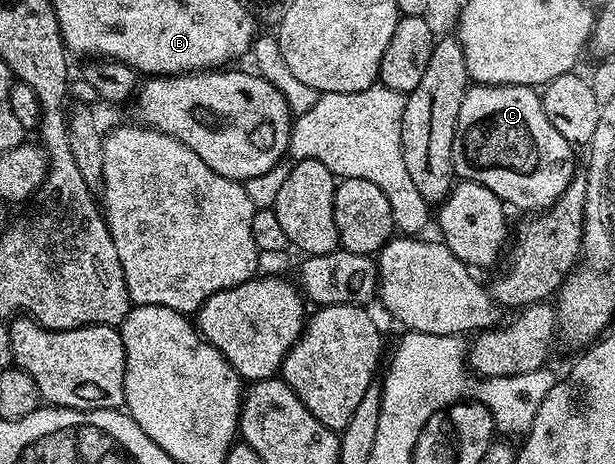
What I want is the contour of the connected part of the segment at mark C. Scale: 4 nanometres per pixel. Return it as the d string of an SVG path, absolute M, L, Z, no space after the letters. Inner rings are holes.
M469 85L462 100L462 108L458 108L458 124L456 125L454 148L452 149L452 169L457 179L466 182L477 182L486 188L490 188L490 192L494 192L494 196L498 196L500 201L509 207L517 206L520 210L528 210L524 212L543 212L559 201L577 173L576 162L572 159L572 154L574 154L573 146L565 138L558 136L558 132L554 129L554 124L550 124L550 120L546 116L541 95L533 87Z

